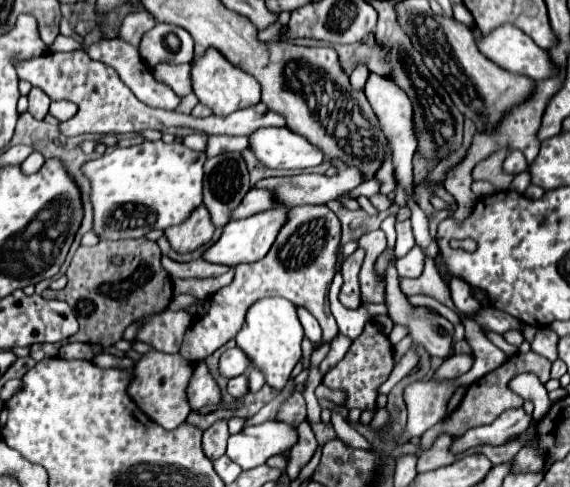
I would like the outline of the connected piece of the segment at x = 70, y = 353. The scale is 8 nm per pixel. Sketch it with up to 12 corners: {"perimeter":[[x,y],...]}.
{"perimeter":[[67,343],[63,359],[93,359],[91,345]]}

